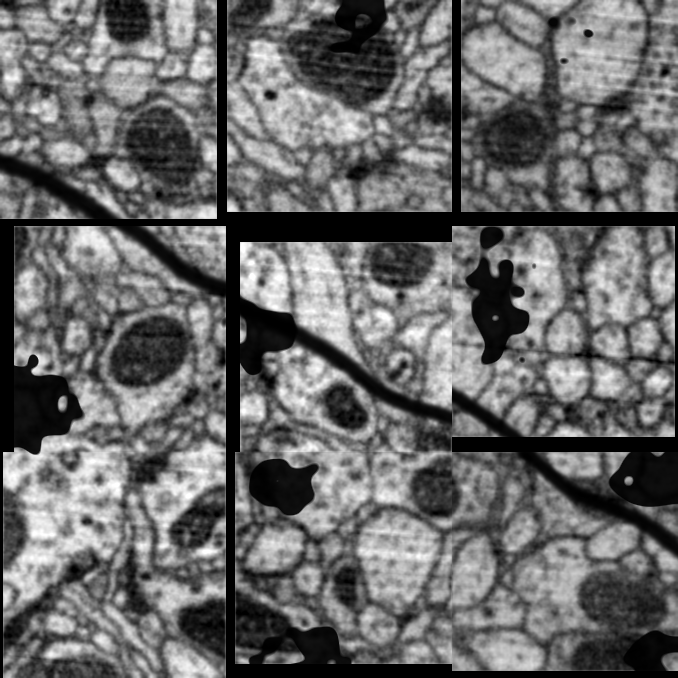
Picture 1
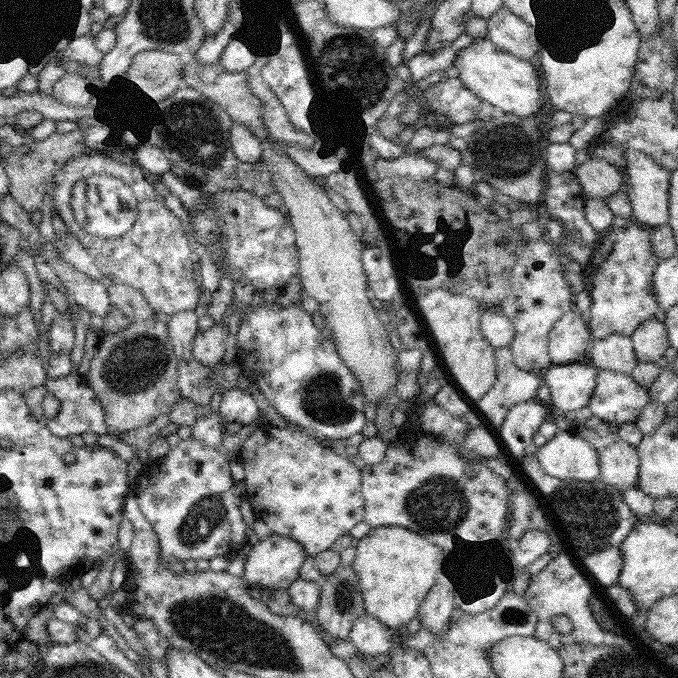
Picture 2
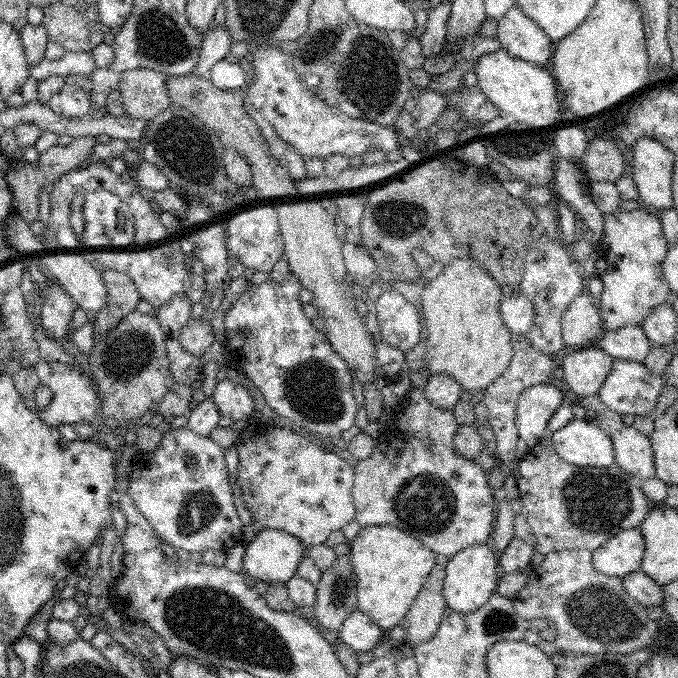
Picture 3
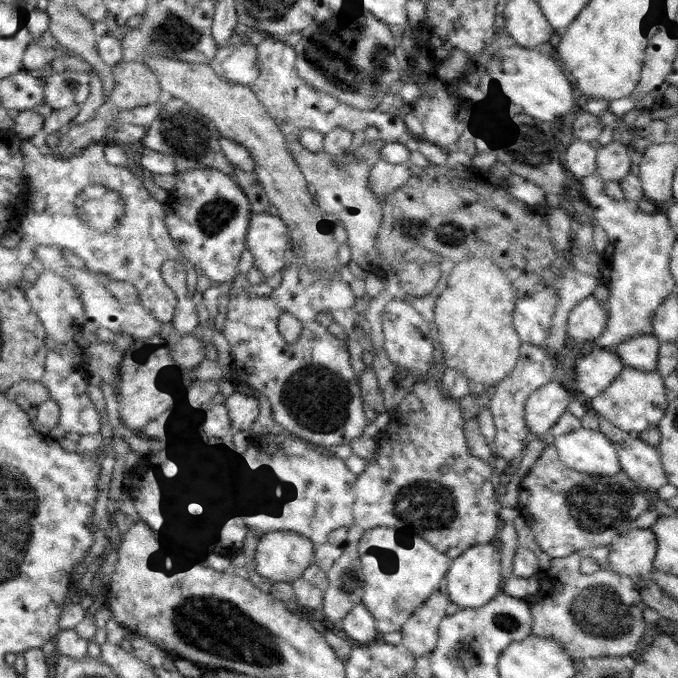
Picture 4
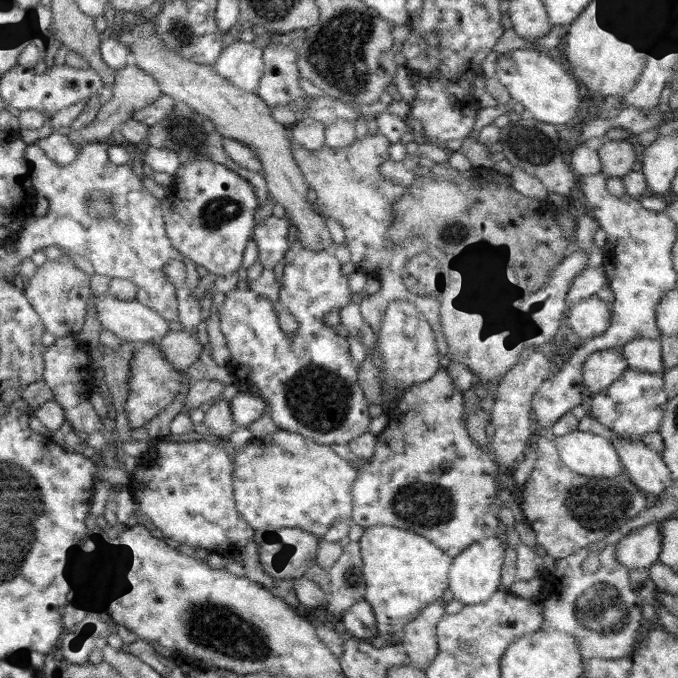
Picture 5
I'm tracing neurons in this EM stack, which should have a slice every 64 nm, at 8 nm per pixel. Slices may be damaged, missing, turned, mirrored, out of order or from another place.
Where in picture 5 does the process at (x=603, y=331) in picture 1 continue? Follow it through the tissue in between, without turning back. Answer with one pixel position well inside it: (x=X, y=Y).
(x=646, y=355)

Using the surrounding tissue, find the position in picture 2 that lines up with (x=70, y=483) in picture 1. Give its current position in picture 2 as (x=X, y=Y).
(x=68, y=487)

